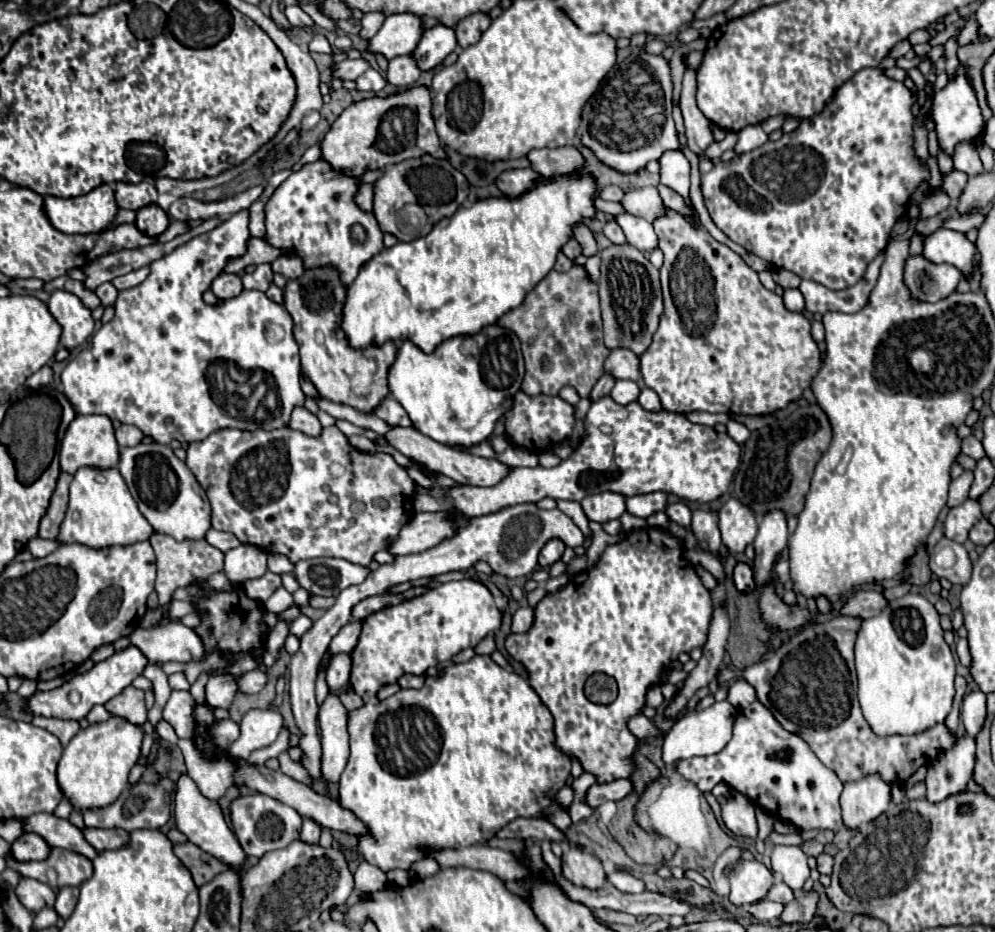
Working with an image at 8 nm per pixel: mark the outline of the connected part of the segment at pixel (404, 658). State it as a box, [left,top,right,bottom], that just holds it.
[349,580,503,702]

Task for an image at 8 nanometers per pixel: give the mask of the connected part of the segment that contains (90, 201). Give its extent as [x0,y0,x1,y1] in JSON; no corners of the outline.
[43,184,119,234]

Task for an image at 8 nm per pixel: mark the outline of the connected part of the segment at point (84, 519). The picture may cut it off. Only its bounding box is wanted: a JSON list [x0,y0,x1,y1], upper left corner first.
[57,468,153,550]

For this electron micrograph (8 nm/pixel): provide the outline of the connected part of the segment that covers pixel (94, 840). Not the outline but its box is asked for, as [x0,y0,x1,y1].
[83,828,129,852]

